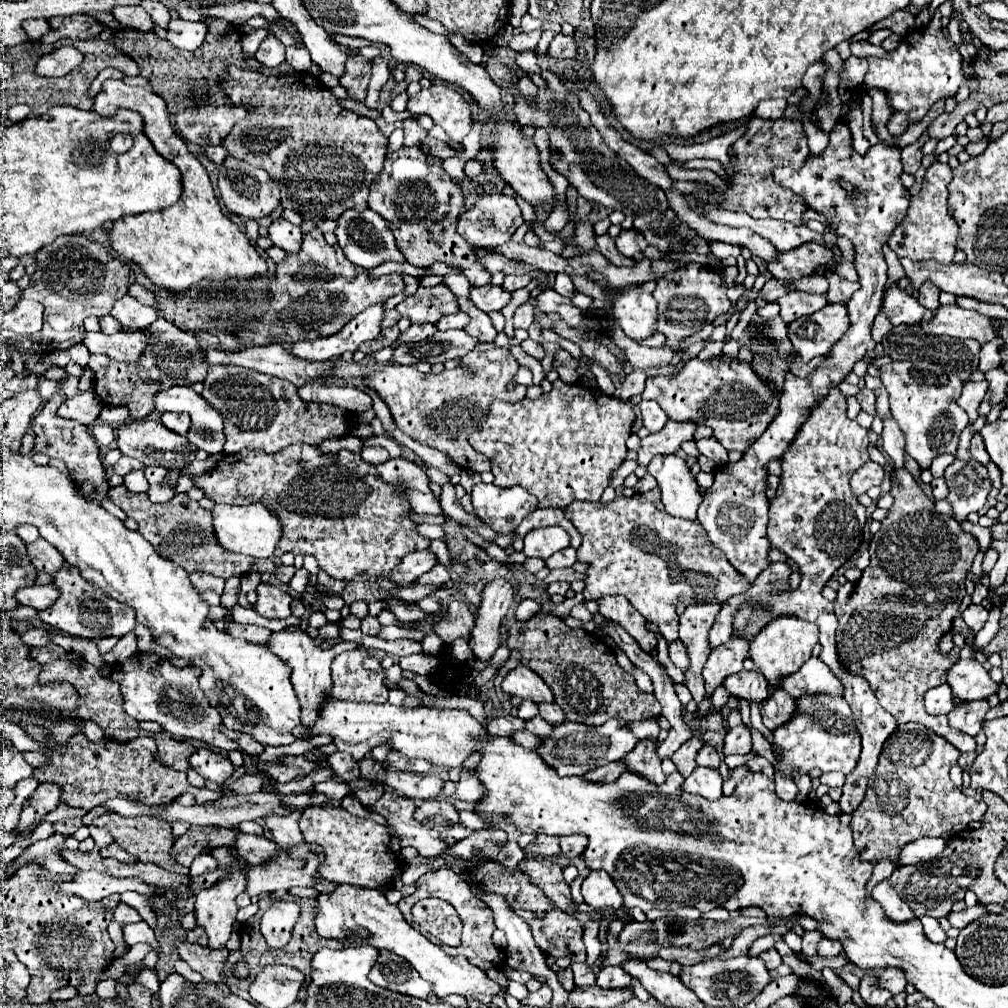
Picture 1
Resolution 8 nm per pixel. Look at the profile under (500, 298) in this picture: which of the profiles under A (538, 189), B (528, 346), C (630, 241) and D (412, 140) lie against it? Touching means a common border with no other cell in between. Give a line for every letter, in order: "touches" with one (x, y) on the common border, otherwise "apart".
A: apart
B: apart
C: apart
D: touches (480, 286)

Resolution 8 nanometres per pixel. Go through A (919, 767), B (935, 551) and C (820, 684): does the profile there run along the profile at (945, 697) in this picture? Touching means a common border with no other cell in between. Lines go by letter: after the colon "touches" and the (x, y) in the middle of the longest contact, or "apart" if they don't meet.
A: apart
B: touches (924, 701)
C: apart

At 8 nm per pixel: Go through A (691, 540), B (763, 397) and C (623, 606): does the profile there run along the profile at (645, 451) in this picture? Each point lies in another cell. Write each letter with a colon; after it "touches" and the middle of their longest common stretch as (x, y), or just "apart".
A: apart
B: touches (684, 421)
C: apart

